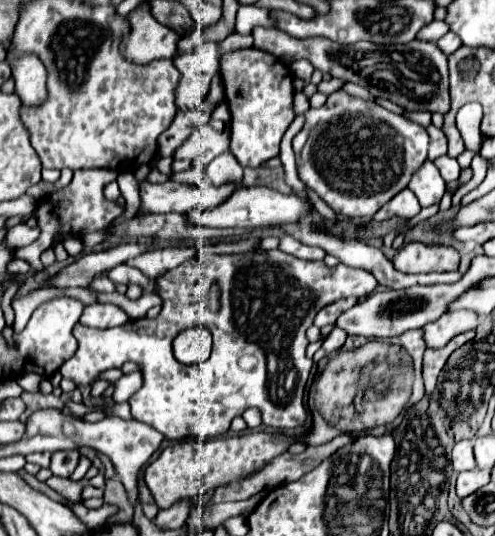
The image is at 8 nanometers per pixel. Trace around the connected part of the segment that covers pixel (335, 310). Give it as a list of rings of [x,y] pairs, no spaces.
[[[342,298],[334,304],[328,304],[326,308],[322,308],[318,314],[316,314],[316,320],[314,320],[314,326],[322,328],[322,326],[334,326],[334,322],[338,320],[338,316],[346,310],[350,310],[352,306],[356,306],[356,298]]]

